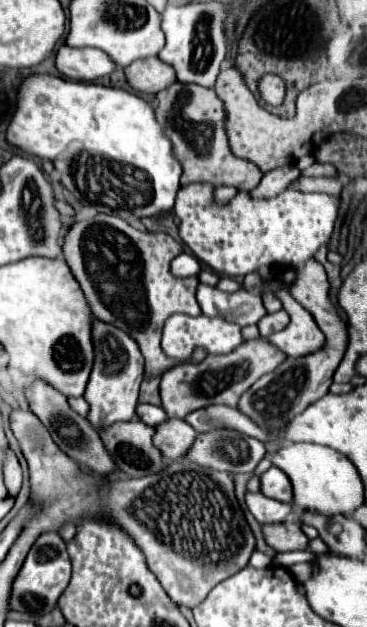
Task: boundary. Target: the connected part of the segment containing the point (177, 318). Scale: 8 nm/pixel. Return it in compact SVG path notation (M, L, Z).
M174 313L166 319L164 323L164 333L162 333L162 351L170 357L176 359L180 363L186 363L188 359L192 359L196 349L206 349L208 355L226 355L232 353L236 347L240 347L244 343L242 333L240 333L240 325L230 323L222 317L208 317L208 315L198 315L198 317L190 317L184 313Z

